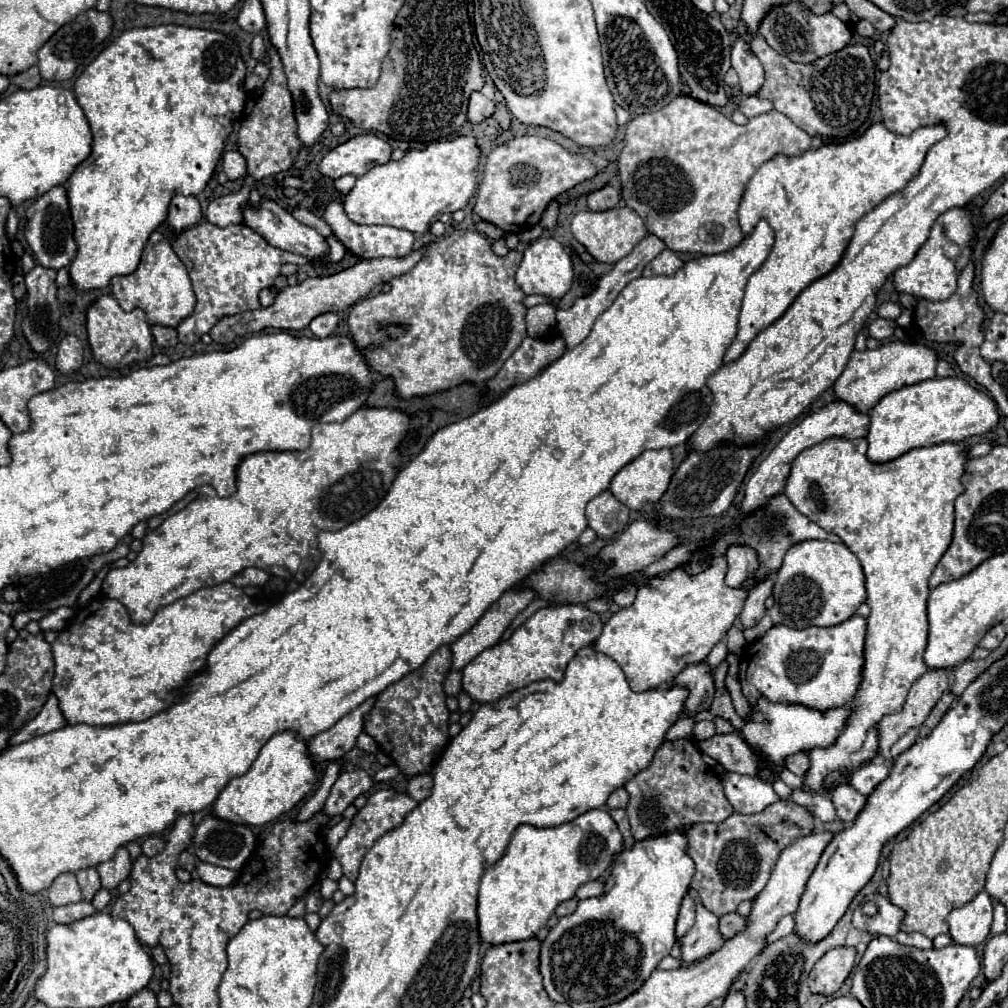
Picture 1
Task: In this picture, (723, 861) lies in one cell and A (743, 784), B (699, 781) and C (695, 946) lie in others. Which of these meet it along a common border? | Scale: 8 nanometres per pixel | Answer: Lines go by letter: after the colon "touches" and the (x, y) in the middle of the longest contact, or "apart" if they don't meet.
A: touches (758, 811)
B: touches (710, 822)
C: touches (703, 905)

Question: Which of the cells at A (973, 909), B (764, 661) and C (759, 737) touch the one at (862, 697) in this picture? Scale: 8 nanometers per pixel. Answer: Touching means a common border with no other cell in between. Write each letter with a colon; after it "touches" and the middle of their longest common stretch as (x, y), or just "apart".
A: apart
B: touches (863, 662)
C: touches (837, 734)

